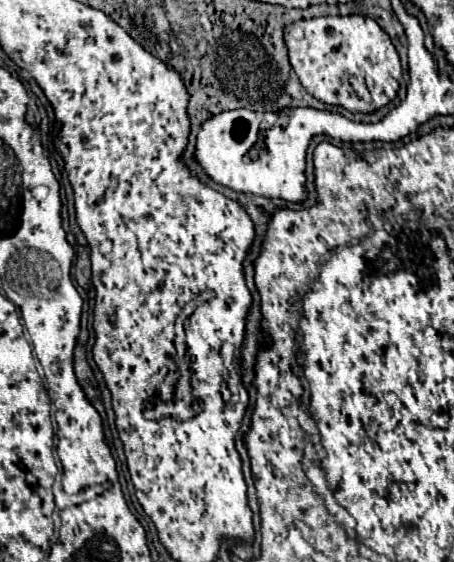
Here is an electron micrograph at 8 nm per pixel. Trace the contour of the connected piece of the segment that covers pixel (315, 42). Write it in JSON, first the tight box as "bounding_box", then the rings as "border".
{"bounding_box":[283,16,401,106],"border":[[[321,16],[299,20],[283,28],[289,62],[299,82],[323,104],[337,106],[337,96],[357,96],[349,76],[365,80],[371,96],[395,96],[401,80],[399,54],[389,34],[367,16]]]}

